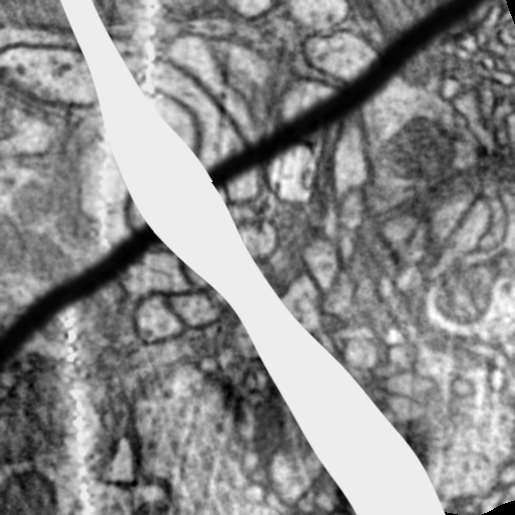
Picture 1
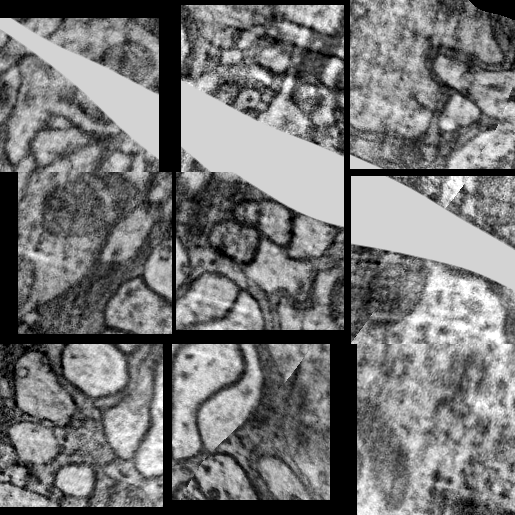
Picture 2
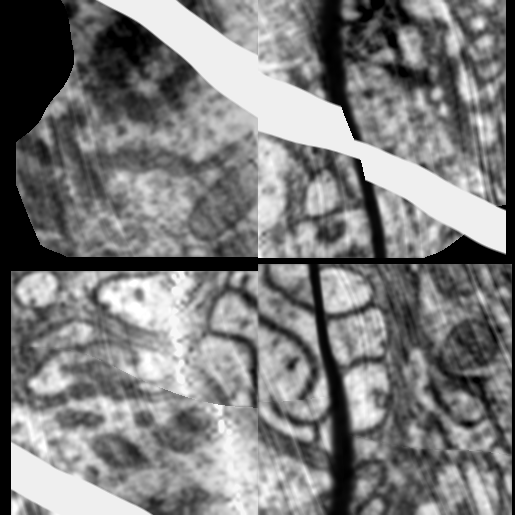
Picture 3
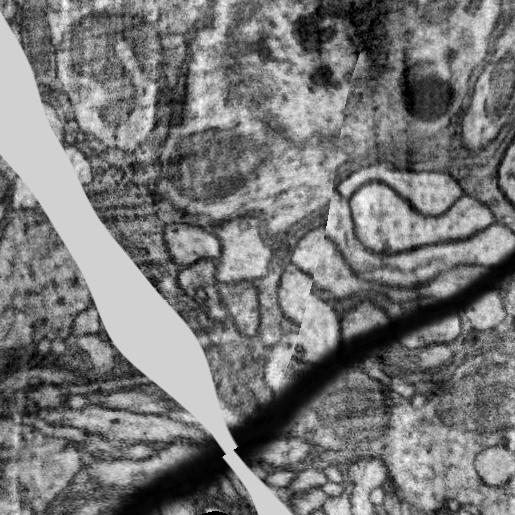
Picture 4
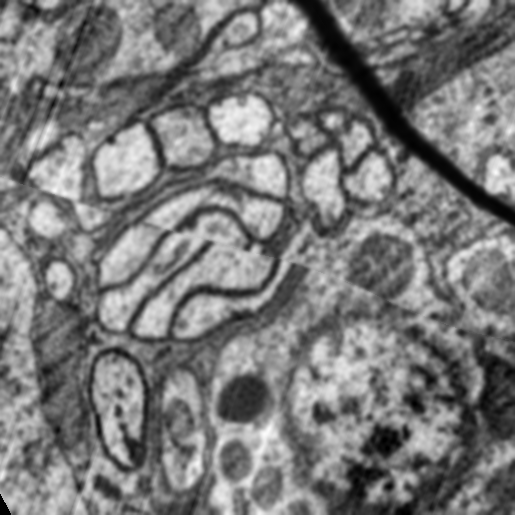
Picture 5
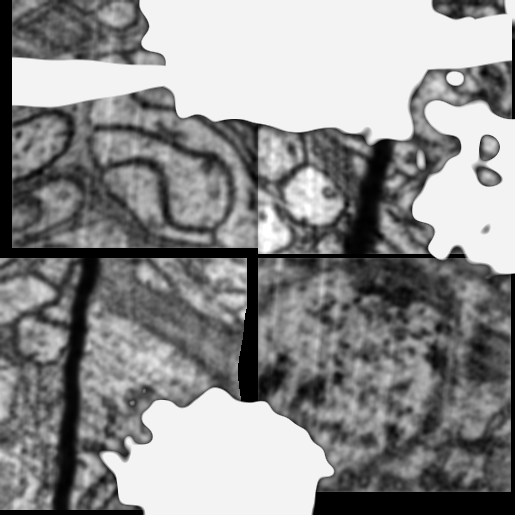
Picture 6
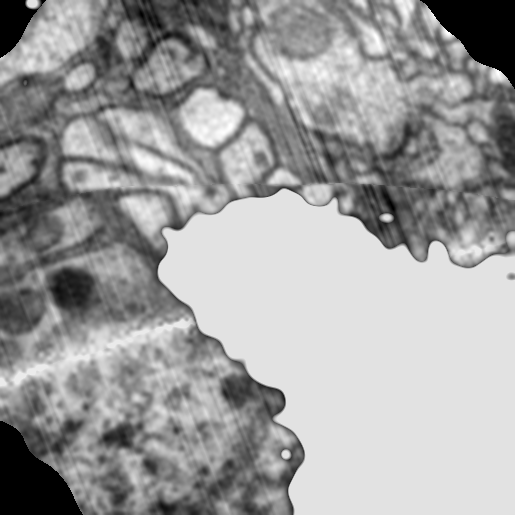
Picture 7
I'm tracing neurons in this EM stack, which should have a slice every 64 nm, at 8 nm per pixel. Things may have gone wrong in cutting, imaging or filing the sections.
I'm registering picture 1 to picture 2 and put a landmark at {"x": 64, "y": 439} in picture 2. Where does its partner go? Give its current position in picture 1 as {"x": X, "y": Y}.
{"x": 298, "y": 27}

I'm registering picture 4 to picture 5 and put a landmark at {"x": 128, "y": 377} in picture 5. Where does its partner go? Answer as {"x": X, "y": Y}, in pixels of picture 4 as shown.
{"x": 514, "y": 182}

